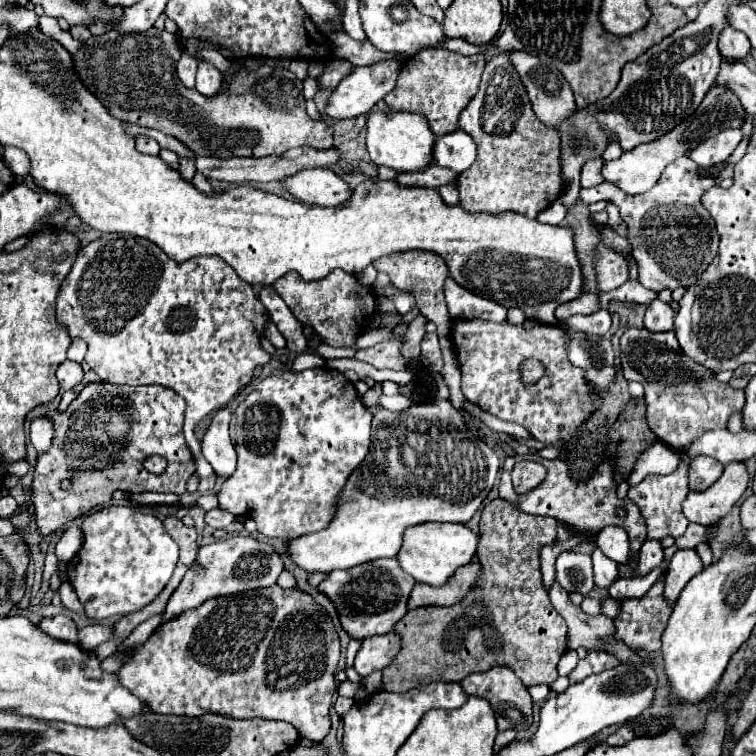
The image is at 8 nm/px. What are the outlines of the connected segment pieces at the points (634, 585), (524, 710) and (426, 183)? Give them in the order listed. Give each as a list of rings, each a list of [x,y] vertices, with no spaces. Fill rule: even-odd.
[[[664,560],[662,566],[654,568],[652,574],[648,574],[648,576],[642,576],[642,578],[620,578],[620,580],[616,580],[614,586],[608,588],[608,594],[612,598],[616,598],[616,600],[622,600],[622,598],[640,598],[666,572],[666,568],[668,568],[668,562]]]
[[[496,666],[484,674],[470,674],[460,682],[466,690],[466,694],[472,696],[480,696],[486,698],[496,714],[496,724],[498,730],[508,730],[514,728],[518,730],[518,738],[528,738],[532,734],[532,730],[536,730],[534,724],[534,716],[532,716],[532,698],[526,690],[526,686],[520,682],[520,678],[516,678],[516,674],[504,666]]]
[[[428,166],[424,170],[412,174],[398,174],[398,182],[404,186],[424,186],[424,188],[440,188],[444,184],[456,182],[456,172],[440,166]]]

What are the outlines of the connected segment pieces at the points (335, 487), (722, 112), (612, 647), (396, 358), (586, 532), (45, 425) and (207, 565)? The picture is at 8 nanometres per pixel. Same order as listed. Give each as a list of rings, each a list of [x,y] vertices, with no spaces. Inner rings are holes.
[[[326,366],[312,370],[272,370],[236,408],[230,422],[232,444],[238,452],[236,472],[224,480],[218,502],[234,516],[252,518],[268,538],[294,540],[330,526],[348,476],[370,450],[370,410],[362,404],[354,384]]]
[[[712,86],[708,90],[706,98],[702,100],[702,104],[698,106],[698,110],[692,116],[688,116],[680,126],[676,126],[672,132],[664,134],[662,138],[658,138],[654,142],[640,144],[634,150],[624,152],[618,160],[604,162],[602,176],[608,182],[616,184],[620,190],[628,192],[628,194],[642,194],[642,192],[650,190],[658,182],[664,166],[668,166],[670,162],[674,162],[680,156],[686,156],[694,146],[698,146],[704,138],[710,138],[718,130],[742,128],[744,126],[744,118],[746,118],[746,110],[740,104],[738,96],[726,86]]]
[[[556,582],[548,592],[550,602],[554,606],[554,610],[566,620],[568,624],[568,648],[576,650],[578,646],[584,646],[586,650],[590,648],[600,648],[602,642],[606,644],[604,648],[608,652],[618,654],[618,658],[624,658],[624,662],[632,662],[632,664],[642,664],[642,656],[632,654],[632,650],[628,650],[626,646],[620,646],[620,642],[616,642],[612,638],[612,620],[608,616],[588,616],[586,612],[580,610],[580,606],[574,606],[568,598],[568,592],[564,588],[560,588]]]
[[[384,342],[384,344],[376,344],[372,348],[358,350],[354,358],[360,362],[368,362],[374,368],[390,368],[390,370],[404,370],[406,368],[406,360],[400,354],[398,342]]]
[[[508,456],[506,462],[504,462],[502,476],[500,476],[500,498],[502,500],[512,502],[518,510],[522,510],[526,514],[550,516],[550,518],[558,520],[560,524],[564,524],[564,526],[572,524],[572,530],[576,534],[582,534],[582,536],[594,536],[600,530],[604,530],[606,526],[620,526],[620,528],[624,528],[628,532],[628,538],[630,538],[630,562],[628,562],[628,566],[630,566],[630,570],[636,570],[636,566],[638,566],[638,552],[640,552],[640,546],[646,540],[646,522],[644,522],[638,506],[630,498],[624,498],[624,500],[618,498],[616,482],[614,482],[614,472],[616,472],[614,458],[602,462],[594,470],[594,474],[584,482],[584,480],[574,480],[572,478],[566,460],[562,460],[562,458],[546,460],[542,456],[534,456],[536,462],[546,466],[548,476],[536,490],[532,490],[528,494],[516,494],[514,488],[512,488],[512,482],[510,482],[510,472],[512,472],[512,466],[518,460],[522,460],[522,458],[526,458],[526,456]],[[618,508],[626,508],[628,510],[628,516],[624,520],[620,520],[616,516]]]
[[[42,416],[30,422],[30,440],[32,440],[32,446],[38,450],[38,454],[48,450],[52,442],[52,424],[48,418]]]
[[[236,536],[236,538],[222,540],[222,542],[200,546],[196,560],[204,566],[206,572],[204,574],[188,572],[184,576],[184,580],[180,582],[180,586],[168,600],[164,620],[170,620],[170,618],[182,614],[186,608],[200,606],[200,602],[216,596],[216,594],[234,594],[234,592],[242,592],[242,590],[274,586],[280,572],[284,570],[284,560],[276,552],[276,548],[268,542],[260,542],[250,536]]]

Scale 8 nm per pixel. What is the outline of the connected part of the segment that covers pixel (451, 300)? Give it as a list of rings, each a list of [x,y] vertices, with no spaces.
[[[448,278],[444,284],[444,296],[446,296],[446,306],[450,316],[458,320],[482,318],[488,322],[504,322],[508,316],[508,310],[504,306],[488,298],[476,296],[470,290],[464,290],[452,278]]]

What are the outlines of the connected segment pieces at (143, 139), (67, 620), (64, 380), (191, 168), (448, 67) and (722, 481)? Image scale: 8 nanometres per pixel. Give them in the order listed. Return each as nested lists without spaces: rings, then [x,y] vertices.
[[[144,134],[136,136],[136,148],[138,148],[142,154],[152,154],[152,156],[156,156],[156,154],[160,152],[158,142],[156,142],[154,138],[150,138],[150,136],[144,136]]]
[[[58,614],[58,616],[52,616],[52,618],[42,618],[38,624],[36,624],[44,634],[56,638],[56,640],[62,640],[62,642],[78,642],[78,630],[76,630],[76,624],[72,622],[70,616],[64,616],[64,614]]]
[[[64,360],[56,370],[56,378],[58,378],[62,390],[72,390],[74,386],[78,386],[82,380],[82,374],[84,374],[82,366],[72,360]]]
[[[180,158],[180,176],[182,176],[186,182],[192,182],[192,180],[194,180],[194,174],[196,174],[196,166],[194,166],[194,160],[186,160],[186,158]]]
[[[446,48],[420,50],[408,62],[404,62],[396,88],[384,100],[394,112],[412,112],[412,114],[426,116],[430,130],[436,136],[450,134],[458,130],[460,112],[478,92],[484,62],[486,62],[484,54],[464,56],[458,52],[450,52]]]
[[[730,462],[724,466],[722,476],[708,486],[706,490],[690,490],[684,504],[682,512],[690,522],[696,524],[714,524],[720,518],[724,518],[730,508],[740,500],[744,490],[748,488],[750,474],[746,470],[744,462]]]

